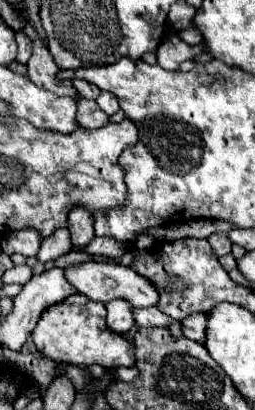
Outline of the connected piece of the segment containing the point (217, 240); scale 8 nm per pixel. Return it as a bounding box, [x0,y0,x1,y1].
[207,234,231,256]

